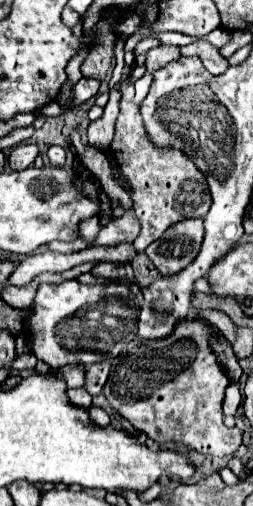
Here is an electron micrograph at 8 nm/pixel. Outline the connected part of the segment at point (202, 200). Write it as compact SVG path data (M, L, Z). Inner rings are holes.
M134 84L121 86L121 112L115 124L115 138L111 142L111 154L121 170L121 180L129 190L133 200L135 216L141 222L141 232L133 242L135 252L145 252L145 248L159 240L159 236L185 218L205 218L211 206L211 196L207 188L205 176L197 170L197 166L181 152L173 148L157 150L149 144L139 108L133 104ZM181 186L181 194L179 194Z

